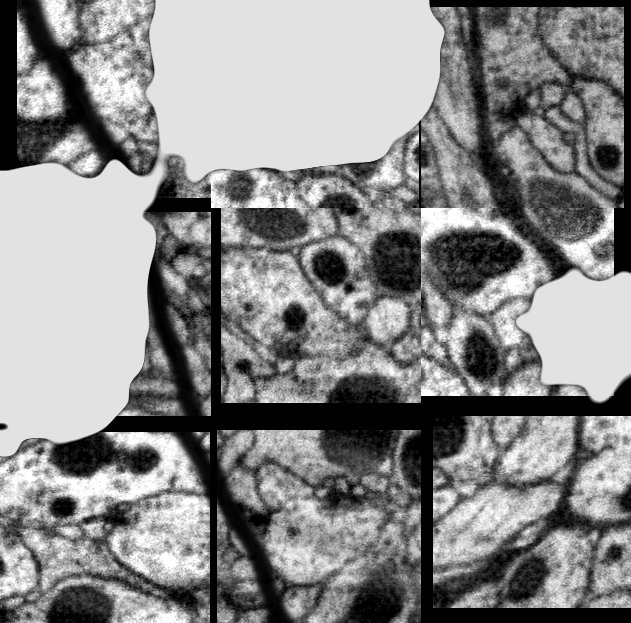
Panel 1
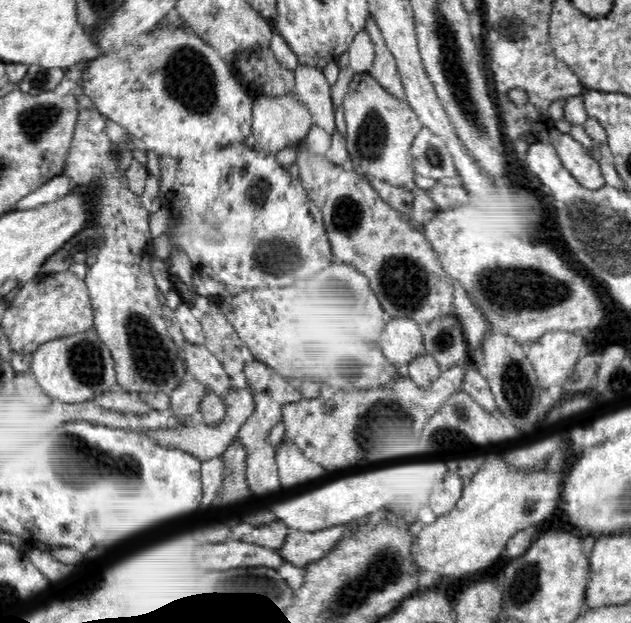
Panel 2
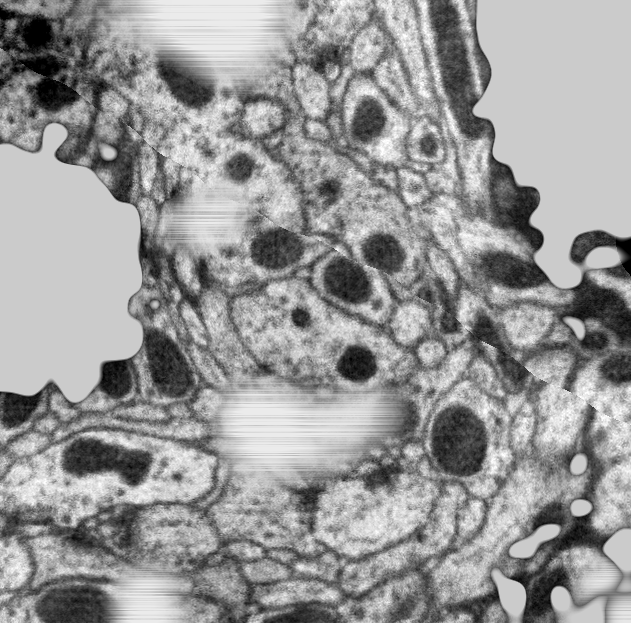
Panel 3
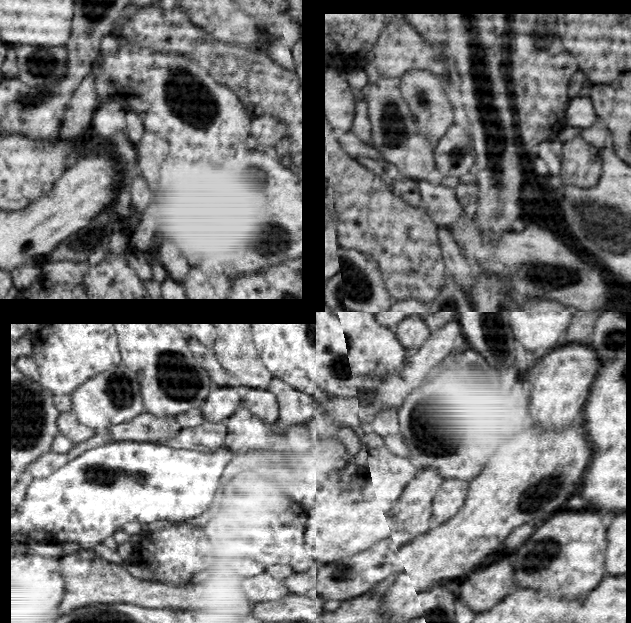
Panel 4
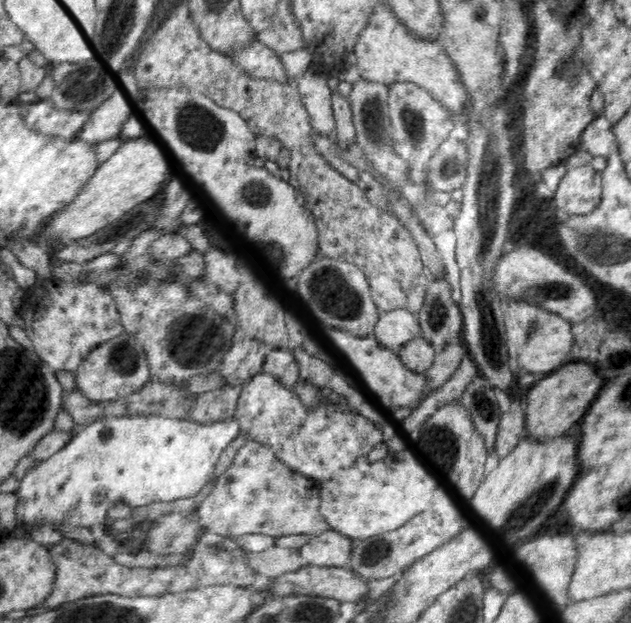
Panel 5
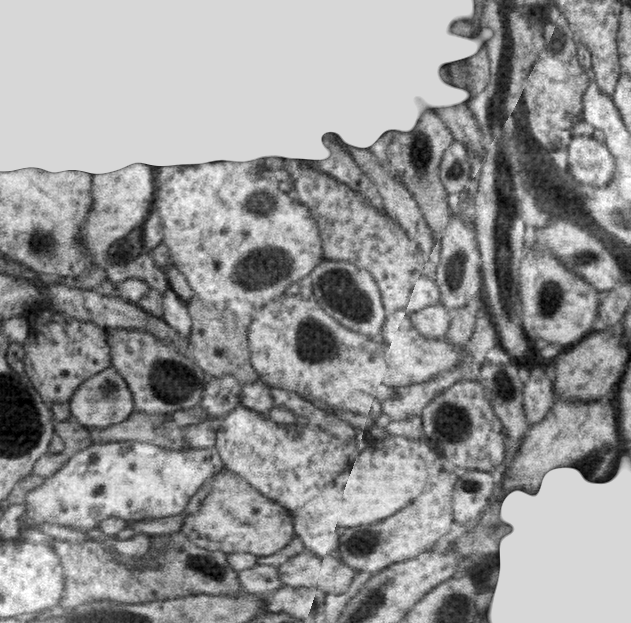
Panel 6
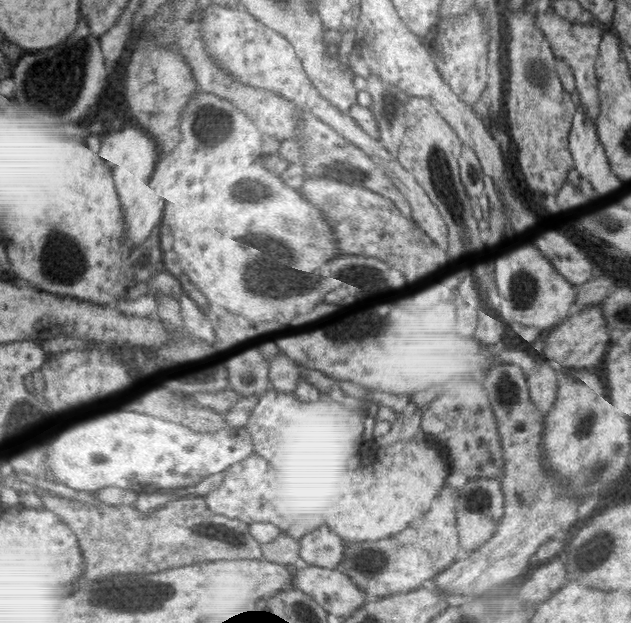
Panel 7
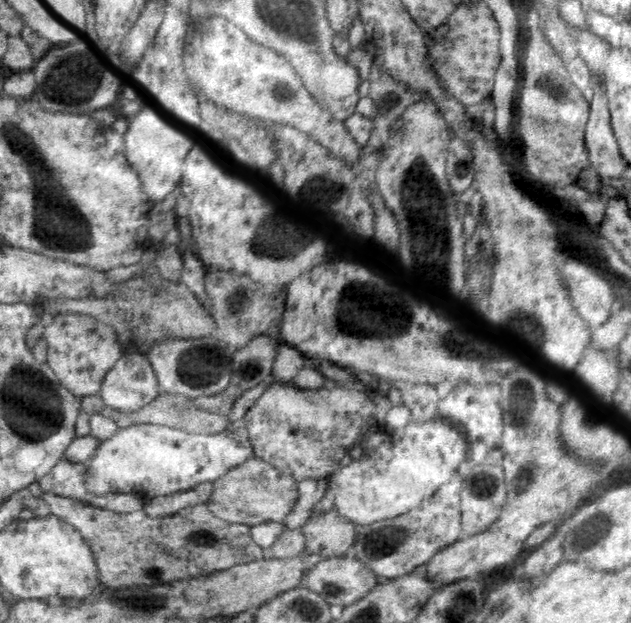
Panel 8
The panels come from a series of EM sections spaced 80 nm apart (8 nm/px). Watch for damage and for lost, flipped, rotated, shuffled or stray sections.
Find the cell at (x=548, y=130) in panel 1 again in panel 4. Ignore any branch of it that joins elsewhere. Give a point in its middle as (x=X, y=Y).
(x=582, y=167)

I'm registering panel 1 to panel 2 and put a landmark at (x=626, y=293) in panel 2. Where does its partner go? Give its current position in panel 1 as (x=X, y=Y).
(x=585, y=255)

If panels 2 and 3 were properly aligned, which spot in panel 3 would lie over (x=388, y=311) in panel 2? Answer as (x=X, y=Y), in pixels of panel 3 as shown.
(x=395, y=297)

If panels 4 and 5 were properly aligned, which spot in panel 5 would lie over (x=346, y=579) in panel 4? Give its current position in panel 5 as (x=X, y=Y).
(x=376, y=559)

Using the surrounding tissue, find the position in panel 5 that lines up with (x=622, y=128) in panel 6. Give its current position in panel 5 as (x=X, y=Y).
(x=624, y=165)

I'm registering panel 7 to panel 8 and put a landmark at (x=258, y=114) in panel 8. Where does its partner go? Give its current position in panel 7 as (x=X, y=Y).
(x=263, y=95)

